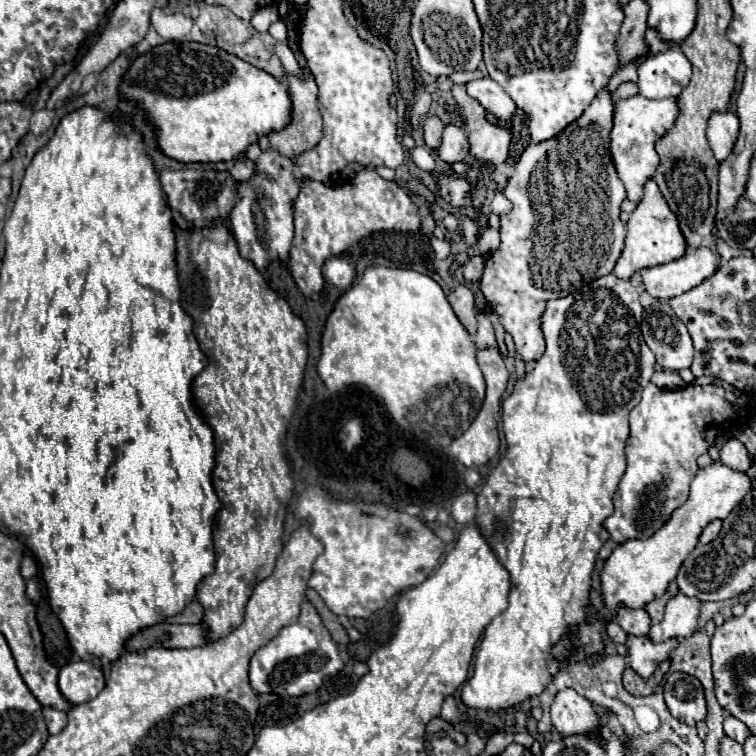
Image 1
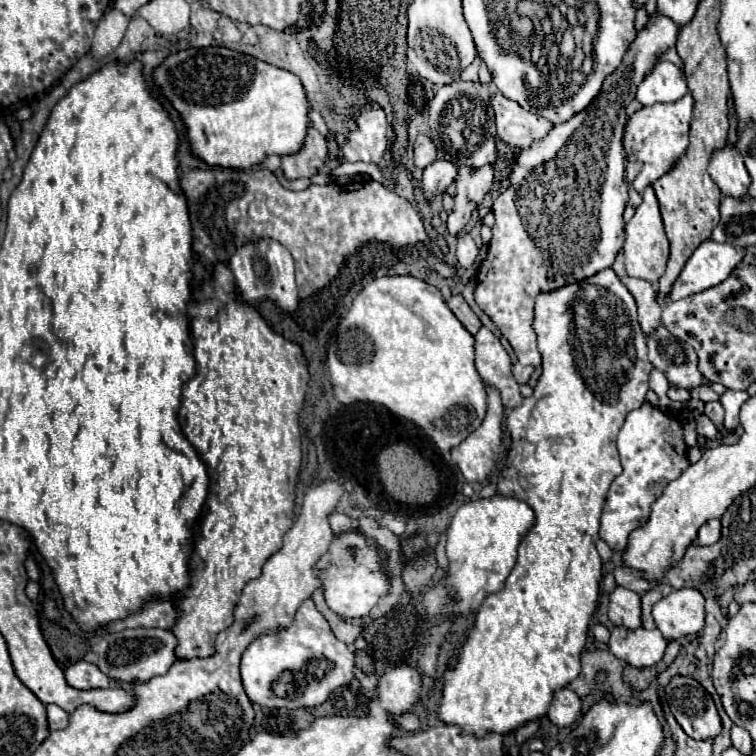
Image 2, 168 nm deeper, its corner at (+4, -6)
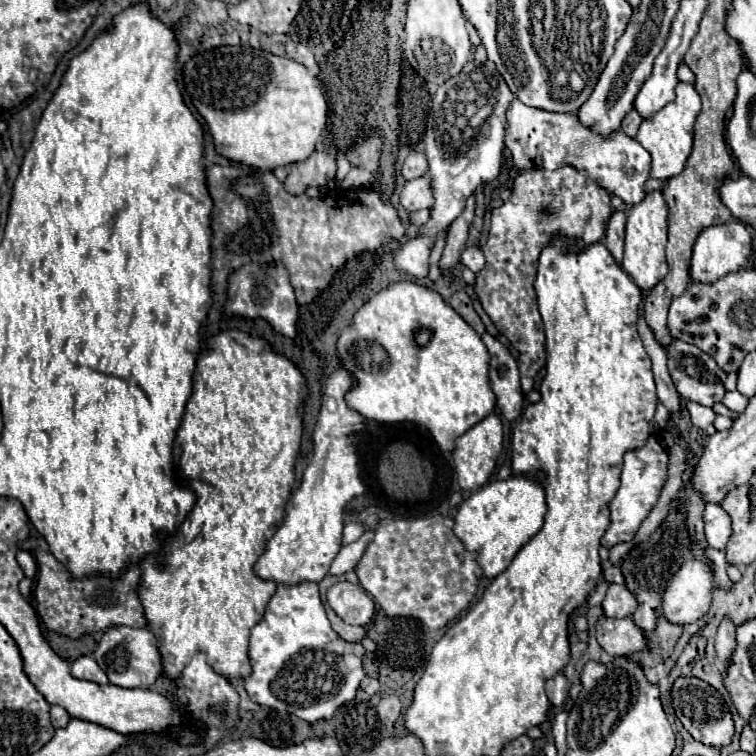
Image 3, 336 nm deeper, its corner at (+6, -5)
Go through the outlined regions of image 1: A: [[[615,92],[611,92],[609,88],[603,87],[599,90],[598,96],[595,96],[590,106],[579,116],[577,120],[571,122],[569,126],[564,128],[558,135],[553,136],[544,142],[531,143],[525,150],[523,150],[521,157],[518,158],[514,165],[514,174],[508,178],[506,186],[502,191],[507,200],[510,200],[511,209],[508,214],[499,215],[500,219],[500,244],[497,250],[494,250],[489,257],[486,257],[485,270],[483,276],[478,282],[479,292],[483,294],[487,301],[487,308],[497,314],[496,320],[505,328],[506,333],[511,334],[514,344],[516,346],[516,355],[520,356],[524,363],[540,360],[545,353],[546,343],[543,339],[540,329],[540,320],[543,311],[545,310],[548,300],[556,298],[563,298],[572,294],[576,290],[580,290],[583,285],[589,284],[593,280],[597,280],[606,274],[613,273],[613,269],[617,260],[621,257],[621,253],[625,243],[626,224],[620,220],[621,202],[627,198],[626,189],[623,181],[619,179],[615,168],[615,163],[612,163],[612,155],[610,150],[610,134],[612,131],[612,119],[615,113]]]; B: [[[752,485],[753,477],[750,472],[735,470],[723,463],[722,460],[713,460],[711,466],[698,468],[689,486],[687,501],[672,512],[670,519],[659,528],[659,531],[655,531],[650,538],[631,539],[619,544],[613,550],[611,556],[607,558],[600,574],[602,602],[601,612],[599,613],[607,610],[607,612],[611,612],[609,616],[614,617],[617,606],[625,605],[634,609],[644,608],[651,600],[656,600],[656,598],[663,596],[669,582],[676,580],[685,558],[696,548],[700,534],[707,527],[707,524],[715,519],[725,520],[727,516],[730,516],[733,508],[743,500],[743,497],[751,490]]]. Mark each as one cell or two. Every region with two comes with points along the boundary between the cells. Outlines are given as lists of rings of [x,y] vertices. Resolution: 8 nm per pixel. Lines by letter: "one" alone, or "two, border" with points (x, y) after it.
A: one
B: one

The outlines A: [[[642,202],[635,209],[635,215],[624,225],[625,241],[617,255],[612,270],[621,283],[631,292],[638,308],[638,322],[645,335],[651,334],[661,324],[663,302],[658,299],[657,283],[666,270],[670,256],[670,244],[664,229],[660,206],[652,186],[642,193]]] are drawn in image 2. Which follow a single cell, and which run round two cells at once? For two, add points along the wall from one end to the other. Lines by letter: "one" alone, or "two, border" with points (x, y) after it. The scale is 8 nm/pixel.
A: two, border (622, 250), (624, 272), (629, 276), (647, 279), (656, 284)

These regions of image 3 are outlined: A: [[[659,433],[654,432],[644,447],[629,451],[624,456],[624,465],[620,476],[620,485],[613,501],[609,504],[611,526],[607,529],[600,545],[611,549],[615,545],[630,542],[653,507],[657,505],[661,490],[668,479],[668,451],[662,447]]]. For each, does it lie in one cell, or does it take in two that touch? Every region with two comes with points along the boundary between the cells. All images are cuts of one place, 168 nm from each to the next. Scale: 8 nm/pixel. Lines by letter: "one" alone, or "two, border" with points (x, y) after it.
A: one

